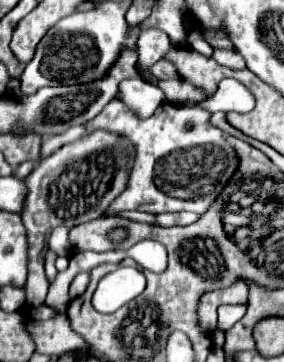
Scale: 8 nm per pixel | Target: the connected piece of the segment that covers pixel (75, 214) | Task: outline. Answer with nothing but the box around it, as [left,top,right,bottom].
[21,129,135,307]

